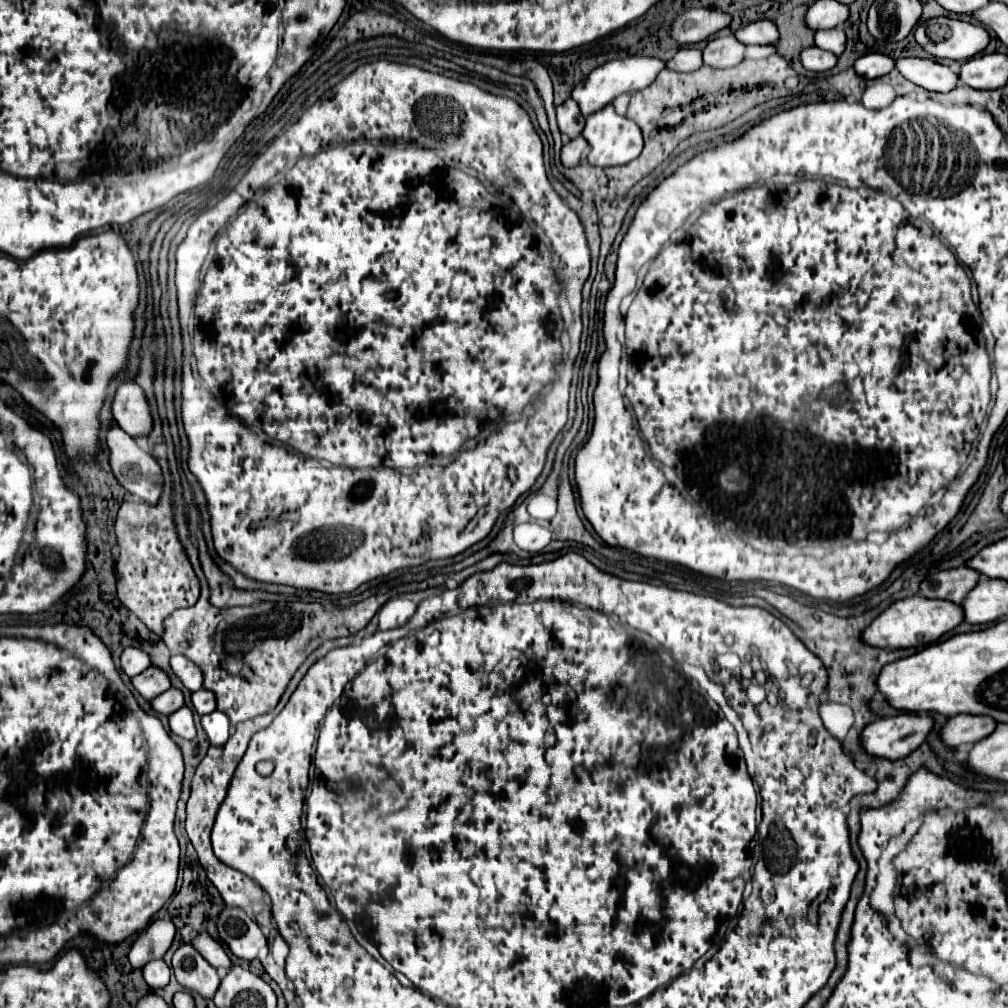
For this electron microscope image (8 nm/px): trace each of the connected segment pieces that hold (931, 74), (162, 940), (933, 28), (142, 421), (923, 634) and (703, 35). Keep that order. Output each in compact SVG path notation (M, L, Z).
M901 57L895 59L895 69L911 83L927 89L947 93L957 87L957 73L947 65L941 65L933 59Z
M155 919L139 937L133 941L129 951L129 961L133 967L141 969L151 959L161 959L171 947L175 937L175 925L169 919Z
M937 17L915 27L915 41L933 57L965 61L987 47L989 35L981 25Z
M121 383L111 405L115 421L121 425L123 431L127 431L131 437L133 435L145 435L151 431L151 413L147 399L137 387L137 383Z
M913 595L907 599L899 599L891 603L871 625L867 625L861 633L861 641L869 647L879 649L907 649L907 647L923 647L935 643L941 635L955 629L961 623L961 607L955 603L945 603L941 599L925 599L921 595Z
M689 9L673 19L673 23L669 25L669 35L679 45L693 45L707 39L715 31L727 27L729 21L731 17L719 9Z

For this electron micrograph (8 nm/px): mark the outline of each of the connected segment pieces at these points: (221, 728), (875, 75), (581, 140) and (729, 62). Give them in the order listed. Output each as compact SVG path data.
M213 711L201 717L201 725L211 741L211 745L223 745L229 739L229 717L221 711Z
M869 53L869 55L863 55L855 61L853 65L855 73L859 77L865 77L865 79L879 79L883 75L887 75L891 69L893 69L893 59L887 57L887 55L881 55L881 53Z
M577 135L575 139L571 139L571 141L567 141L567 143L563 145L563 149L561 149L561 163L563 163L565 167L577 165L577 163L581 161L585 149L587 149L585 137L583 137L583 135Z
M733 35L711 39L703 49L703 63L717 69L735 67L743 59L745 45L739 43Z

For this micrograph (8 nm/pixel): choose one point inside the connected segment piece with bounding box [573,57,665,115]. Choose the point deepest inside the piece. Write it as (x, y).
(604, 83)

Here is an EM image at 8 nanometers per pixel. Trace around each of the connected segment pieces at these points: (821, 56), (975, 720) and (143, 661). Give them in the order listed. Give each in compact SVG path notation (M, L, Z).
M807 47L805 51L801 51L799 55L801 59L801 65L807 69L807 71L813 71L813 73L821 73L821 71L829 71L835 63L837 63L837 57L829 51L823 51L819 47Z
M955 715L941 727L939 737L947 747L955 749L963 743L977 743L981 737L987 737L993 731L993 719L985 719L981 715Z
M129 647L121 653L121 671L127 675L127 677L135 677L139 675L141 671L145 671L149 667L149 655L145 655L145 651L141 649L135 649L135 647Z

